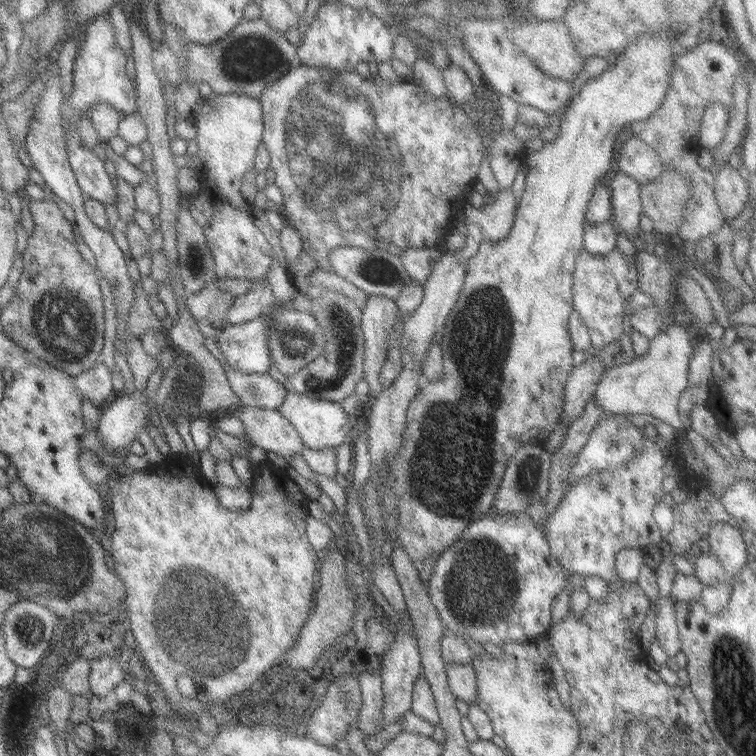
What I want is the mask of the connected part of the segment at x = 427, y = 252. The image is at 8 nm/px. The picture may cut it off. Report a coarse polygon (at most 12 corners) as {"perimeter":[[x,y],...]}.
{"perimeter":[[406,248],[398,259],[423,283],[441,255],[438,248]]}

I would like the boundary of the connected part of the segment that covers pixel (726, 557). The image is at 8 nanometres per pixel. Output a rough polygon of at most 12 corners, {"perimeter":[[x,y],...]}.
{"perimeter":[[727,523],[709,527],[709,552],[731,577],[748,559],[740,532]]}

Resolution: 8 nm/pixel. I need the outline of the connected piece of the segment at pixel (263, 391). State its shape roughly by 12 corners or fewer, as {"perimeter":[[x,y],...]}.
{"perimeter":[[203,338],[242,406],[277,410],[289,392],[266,374],[233,371]]}

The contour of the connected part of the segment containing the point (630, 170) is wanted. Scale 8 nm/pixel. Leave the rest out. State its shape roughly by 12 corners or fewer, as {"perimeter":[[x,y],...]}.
{"perimeter":[[635,137],[621,143],[618,172],[640,185],[663,171],[657,153]]}

